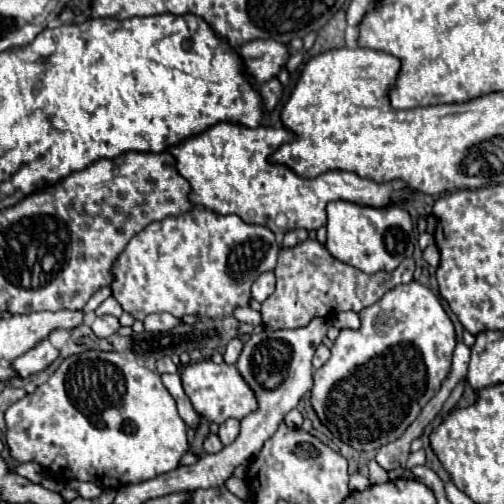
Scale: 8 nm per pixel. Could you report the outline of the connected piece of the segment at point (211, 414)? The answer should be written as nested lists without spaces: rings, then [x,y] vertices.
[[[200,361],[192,363],[182,371],[182,387],[192,401],[194,411],[206,419],[208,423],[224,423],[226,419],[244,419],[256,409],[256,399],[252,395],[252,389],[240,379],[240,373],[234,365],[228,363],[212,363],[212,361]]]

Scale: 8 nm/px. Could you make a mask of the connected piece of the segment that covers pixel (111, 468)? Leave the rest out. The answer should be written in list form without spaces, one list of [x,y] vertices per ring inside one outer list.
[[[84,351],[66,357],[48,381],[8,407],[6,445],[14,459],[20,463],[36,461],[56,479],[114,487],[114,483],[142,483],[176,469],[188,451],[188,437],[186,423],[180,419],[176,403],[158,373],[122,359],[116,351]]]

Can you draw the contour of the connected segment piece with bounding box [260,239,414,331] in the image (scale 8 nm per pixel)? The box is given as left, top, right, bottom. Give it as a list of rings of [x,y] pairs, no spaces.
[[[306,239],[296,247],[282,247],[276,263],[276,291],[262,303],[260,315],[266,331],[274,329],[296,329],[310,323],[314,315],[324,315],[332,319],[340,311],[360,311],[372,303],[376,303],[386,289],[398,283],[410,283],[414,273],[414,259],[404,259],[400,267],[392,273],[376,273],[364,275],[356,267],[350,267],[338,259],[334,259],[328,249],[314,241]]]

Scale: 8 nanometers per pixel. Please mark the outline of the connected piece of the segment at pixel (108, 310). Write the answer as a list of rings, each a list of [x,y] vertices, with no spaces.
[[[110,297],[110,299],[106,299],[106,301],[96,309],[96,315],[114,315],[114,317],[120,317],[120,315],[122,315],[122,305],[120,305],[114,297]]]

